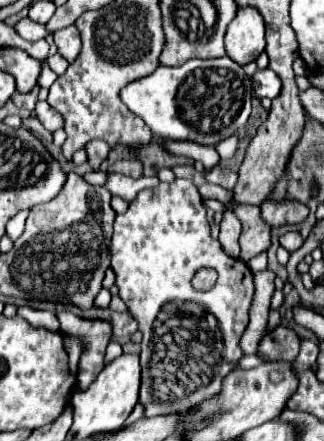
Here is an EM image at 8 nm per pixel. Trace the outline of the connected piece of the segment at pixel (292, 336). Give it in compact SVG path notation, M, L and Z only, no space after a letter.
M279 326L277 330L265 334L265 338L259 344L259 352L265 356L267 362L275 360L295 360L299 354L301 336L293 328Z

